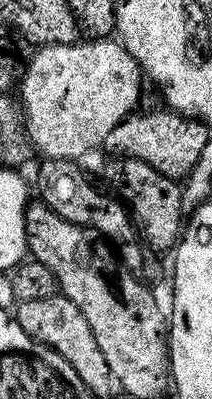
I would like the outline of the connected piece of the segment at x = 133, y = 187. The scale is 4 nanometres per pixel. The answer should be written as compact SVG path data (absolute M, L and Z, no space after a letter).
M110 157L107 160L106 179L110 182L109 190L126 204L140 232L141 242L154 253L173 252L184 230L183 188L175 180L164 177L164 173L156 173L152 165L144 165L144 161L121 157Z

